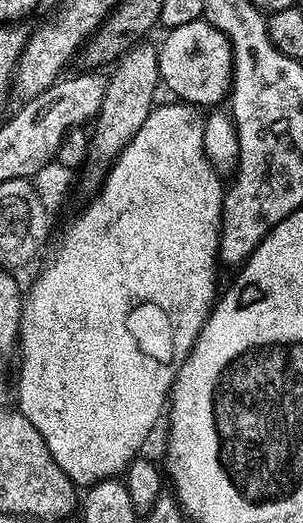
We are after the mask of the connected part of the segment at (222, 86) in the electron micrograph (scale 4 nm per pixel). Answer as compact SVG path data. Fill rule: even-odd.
M197 19L196 21L192 21L188 25L180 25L179 27L169 28L165 32L166 40L163 43L160 43L158 47L158 78L164 84L166 83L166 87L171 91L171 96L177 97L179 100L185 101L191 105L199 105L198 103L214 103L210 105L218 105L218 103L227 98L228 92L232 87L232 52L230 50L230 40L226 38L226 35L220 30L213 27L211 23L205 22L202 19Z

